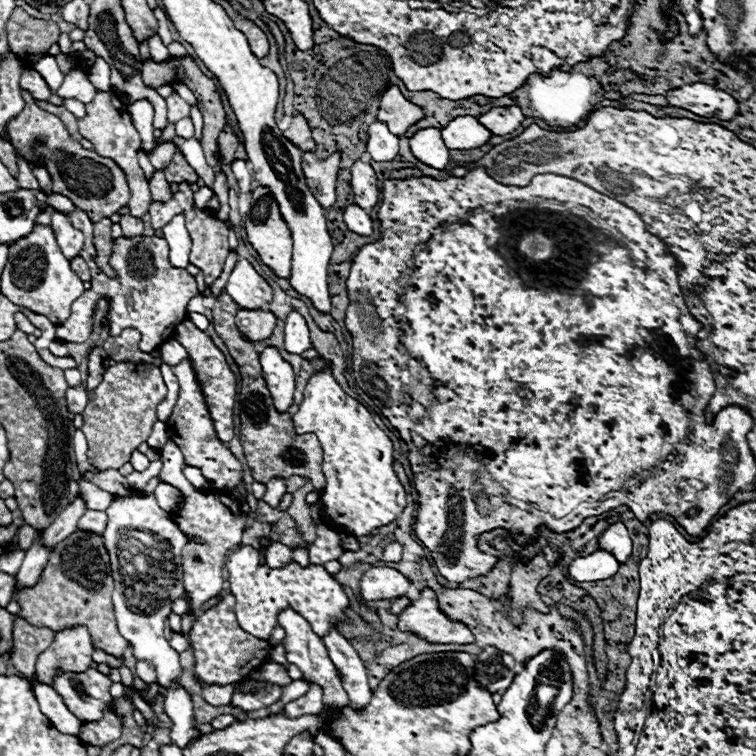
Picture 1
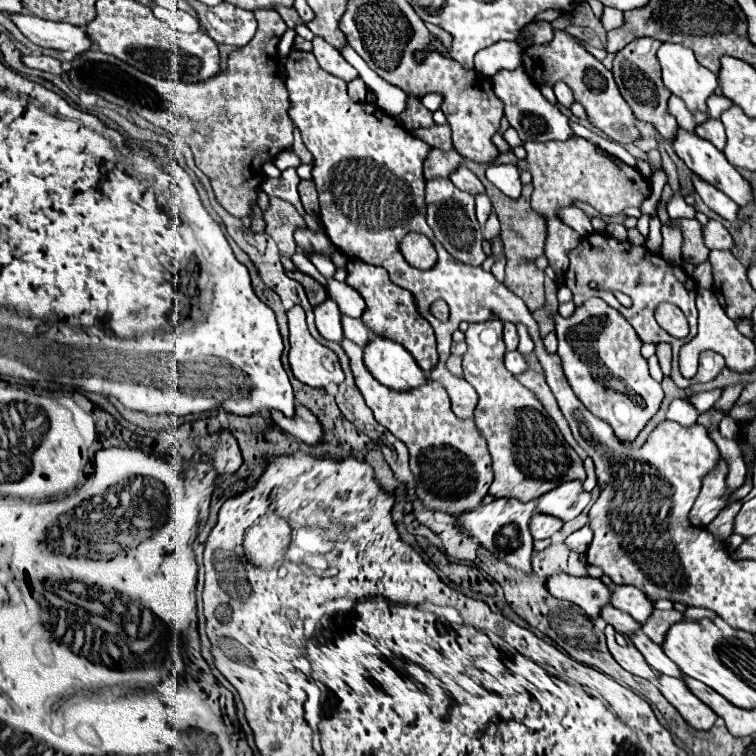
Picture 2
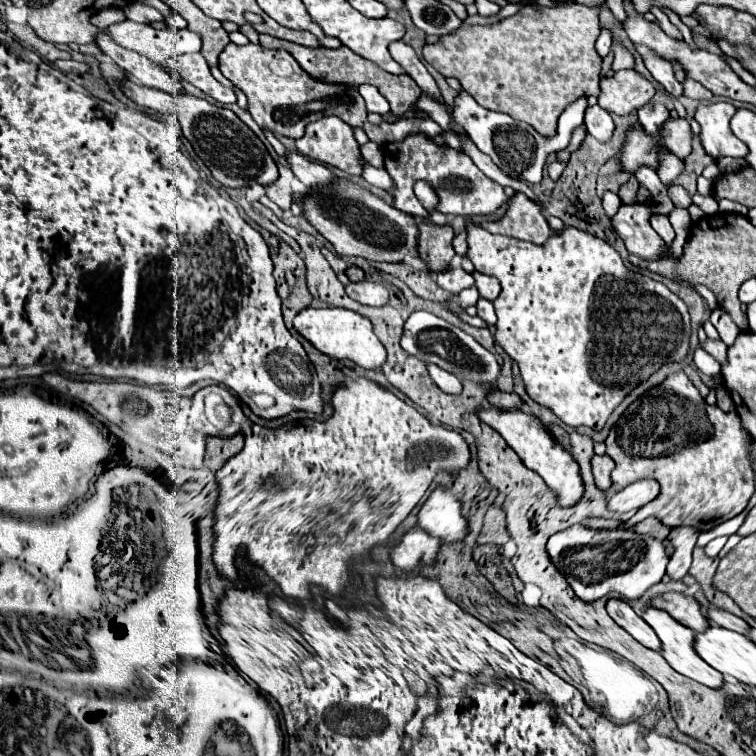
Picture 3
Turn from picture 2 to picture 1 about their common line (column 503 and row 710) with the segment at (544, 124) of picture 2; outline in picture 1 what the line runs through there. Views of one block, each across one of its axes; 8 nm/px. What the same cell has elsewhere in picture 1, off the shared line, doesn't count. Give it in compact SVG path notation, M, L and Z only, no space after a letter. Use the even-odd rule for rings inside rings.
M90 668L86 672L62 672L54 676L52 688L82 722L92 722L102 718L102 710L112 702L108 692L110 684L112 680L108 676Z

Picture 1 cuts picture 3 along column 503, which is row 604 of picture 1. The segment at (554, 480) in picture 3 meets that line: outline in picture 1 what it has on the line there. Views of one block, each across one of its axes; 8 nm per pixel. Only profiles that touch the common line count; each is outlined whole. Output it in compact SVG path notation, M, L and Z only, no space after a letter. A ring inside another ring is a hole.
M424 588L420 592L420 598L416 602L412 602L400 616L398 616L398 630L402 632L412 632L418 638L430 642L430 644L472 644L474 636L472 632L458 622L450 622L440 610L438 610L438 602L436 602L436 594L430 588Z

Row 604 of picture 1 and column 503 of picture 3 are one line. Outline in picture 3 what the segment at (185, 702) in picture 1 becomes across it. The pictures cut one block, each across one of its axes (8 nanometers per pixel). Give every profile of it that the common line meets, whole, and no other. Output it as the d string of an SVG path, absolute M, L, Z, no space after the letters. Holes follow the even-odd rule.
M460 92L458 94L456 104L454 104L454 118L468 132L468 136L478 146L478 150L488 154L502 172L506 172L512 178L526 180L530 184L538 184L542 180L542 168L546 164L548 154L560 152L560 150L564 150L570 144L572 130L578 124L584 122L586 106L588 106L586 98L578 98L576 102L572 102L572 106L566 106L566 110L562 112L562 116L558 120L558 132L552 138L540 136L530 124L518 122L518 120L510 118L508 114L482 108L468 92Z

